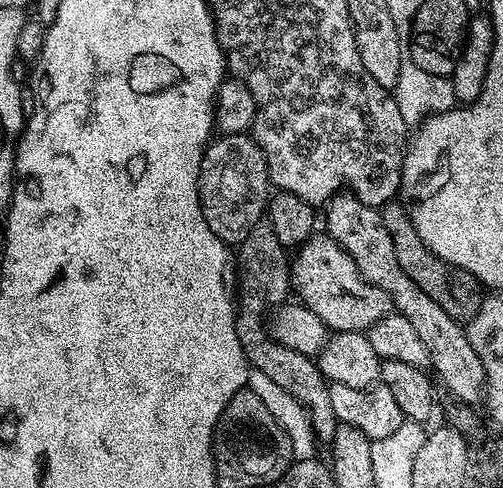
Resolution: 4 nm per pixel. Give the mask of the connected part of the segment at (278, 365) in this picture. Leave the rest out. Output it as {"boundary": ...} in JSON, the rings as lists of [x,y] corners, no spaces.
{"boundary":[[[259,224],[250,233],[249,239],[241,243],[239,250],[242,251],[239,254],[237,251],[236,258],[242,261],[238,266],[242,273],[242,295],[239,293],[236,298],[236,336],[240,336],[240,348],[244,348],[246,361],[257,373],[274,380],[299,405],[305,406],[306,413],[310,415],[314,437],[319,443],[329,443],[340,423],[336,412],[332,412],[330,387],[325,376],[318,371],[317,361],[269,337],[266,327],[272,312],[277,311],[289,299],[286,297],[292,294],[292,262],[289,257],[286,259],[287,247],[278,243],[269,225]]]}

